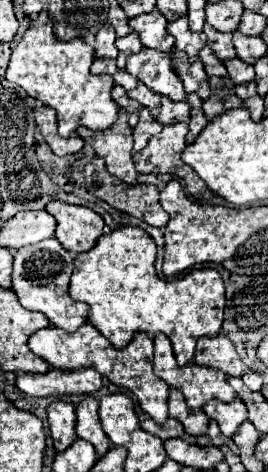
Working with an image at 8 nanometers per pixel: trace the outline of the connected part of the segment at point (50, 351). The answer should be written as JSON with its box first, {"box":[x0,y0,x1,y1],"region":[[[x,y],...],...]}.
{"box":[28,324,170,424],"region":[[[84,324],[76,332],[64,332],[64,330],[58,330],[56,326],[48,326],[48,328],[32,334],[28,344],[30,344],[30,350],[34,354],[38,354],[42,360],[46,360],[52,368],[60,368],[60,370],[68,370],[68,372],[82,370],[82,368],[98,370],[112,384],[134,392],[134,396],[140,402],[140,408],[156,424],[164,424],[168,420],[168,392],[170,392],[170,388],[164,380],[160,380],[152,372],[154,340],[148,334],[136,334],[124,350],[116,350],[92,324]]]}

